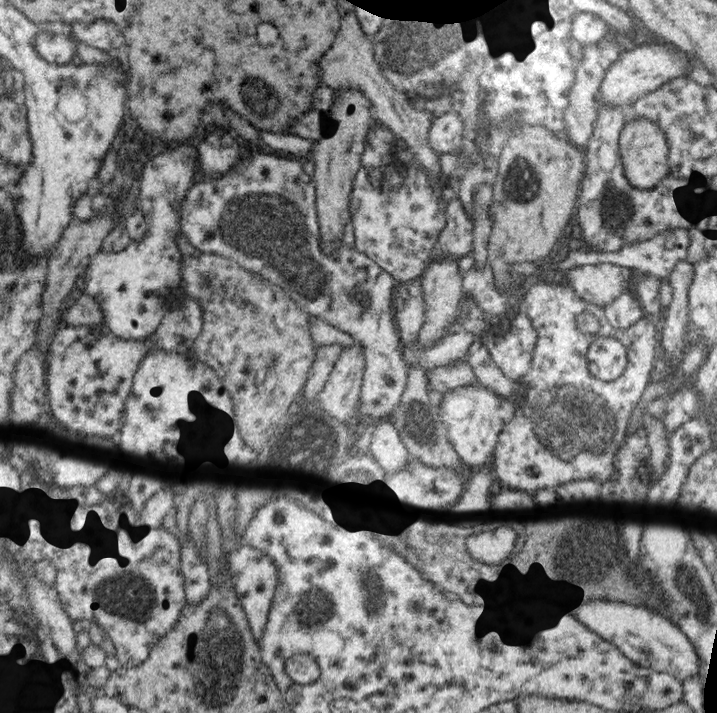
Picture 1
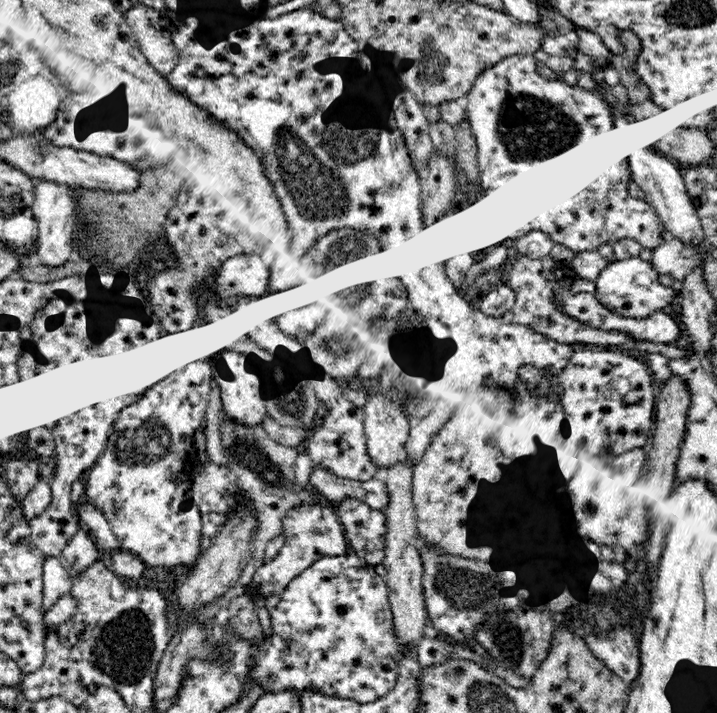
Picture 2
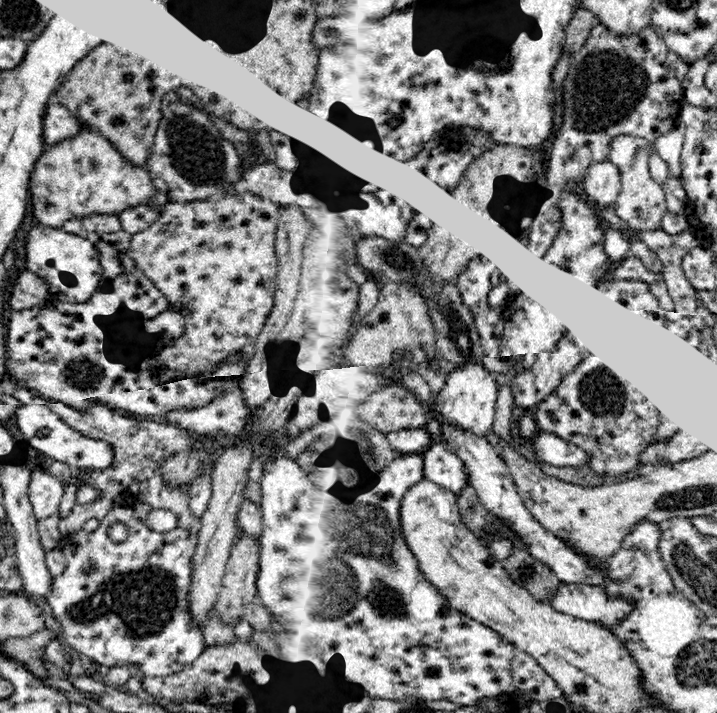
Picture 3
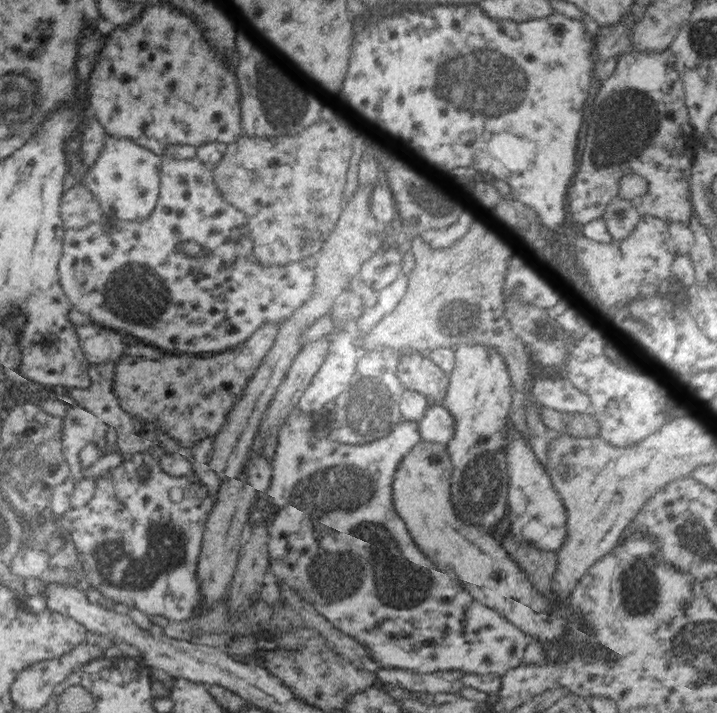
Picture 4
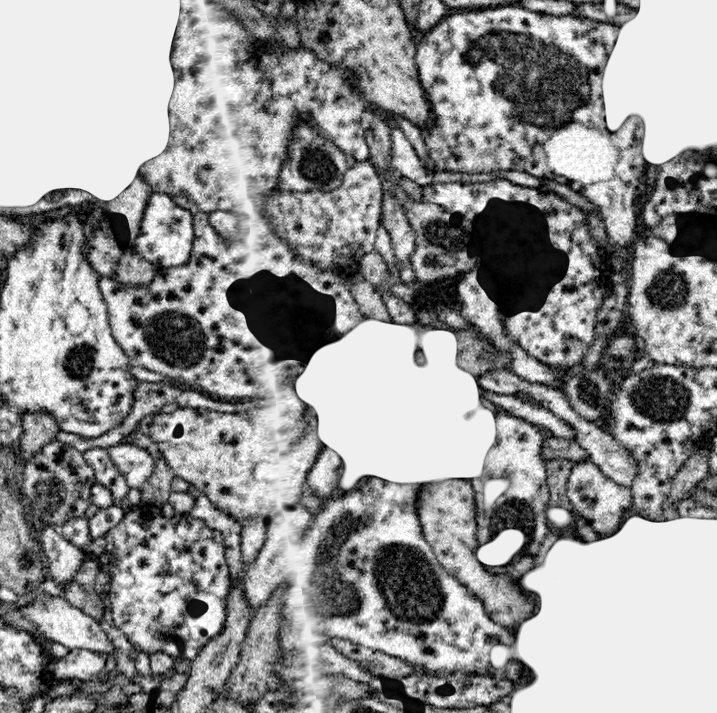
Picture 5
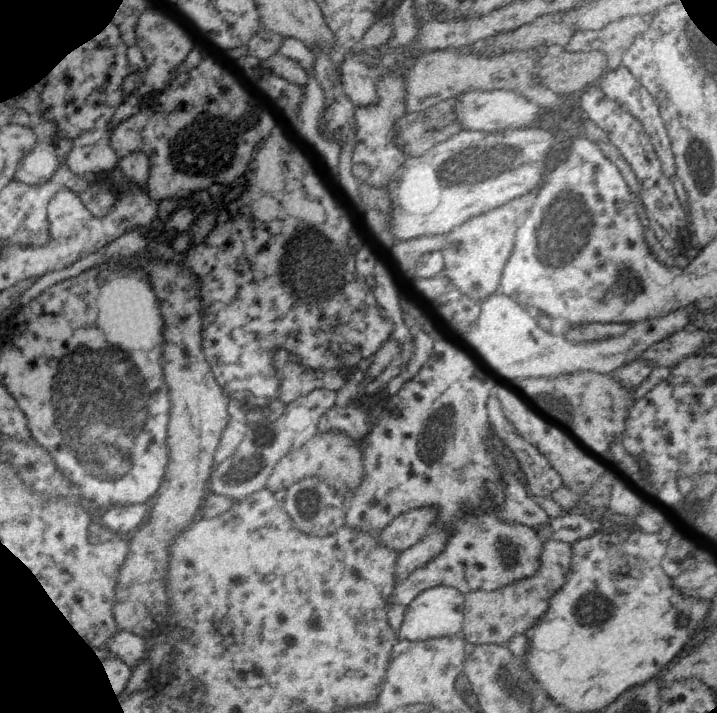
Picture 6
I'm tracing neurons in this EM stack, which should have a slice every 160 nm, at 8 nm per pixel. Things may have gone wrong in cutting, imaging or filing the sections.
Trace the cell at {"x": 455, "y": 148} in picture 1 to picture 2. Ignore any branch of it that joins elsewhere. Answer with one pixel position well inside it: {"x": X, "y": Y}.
{"x": 283, "y": 705}

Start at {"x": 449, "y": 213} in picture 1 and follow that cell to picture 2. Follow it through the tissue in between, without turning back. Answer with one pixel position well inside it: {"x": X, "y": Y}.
{"x": 310, "y": 531}

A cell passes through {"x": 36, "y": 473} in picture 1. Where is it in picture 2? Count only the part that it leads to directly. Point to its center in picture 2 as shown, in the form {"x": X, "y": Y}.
{"x": 627, "y": 288}

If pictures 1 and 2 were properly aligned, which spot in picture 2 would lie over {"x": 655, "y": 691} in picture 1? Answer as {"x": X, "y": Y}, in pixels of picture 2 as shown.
{"x": 12, "y": 109}

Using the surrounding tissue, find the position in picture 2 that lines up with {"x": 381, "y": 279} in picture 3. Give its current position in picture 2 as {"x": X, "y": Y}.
{"x": 308, "y": 476}

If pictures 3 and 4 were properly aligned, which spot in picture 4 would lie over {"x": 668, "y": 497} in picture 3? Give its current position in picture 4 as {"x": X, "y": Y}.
{"x": 693, "y": 451}

